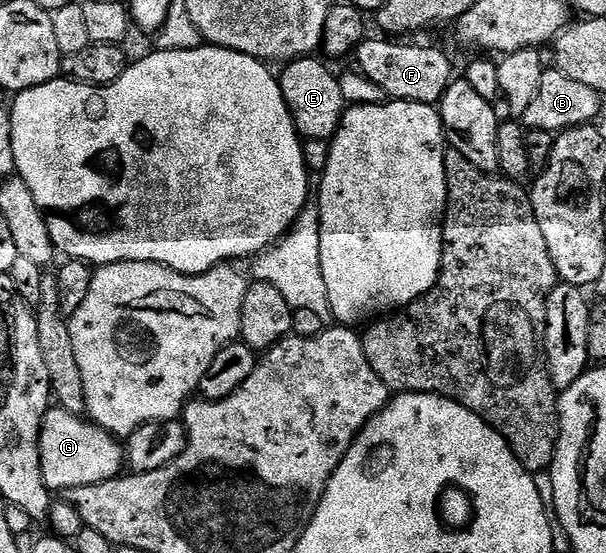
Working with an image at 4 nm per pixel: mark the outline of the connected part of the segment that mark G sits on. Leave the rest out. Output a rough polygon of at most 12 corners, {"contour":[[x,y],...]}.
{"contour":[[53,406],[41,469],[54,493],[115,480],[122,441]]}

